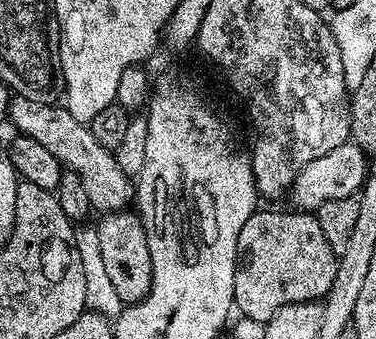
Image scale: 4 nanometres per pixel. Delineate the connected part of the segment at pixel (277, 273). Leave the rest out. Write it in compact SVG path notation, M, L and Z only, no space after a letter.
M257 210L238 234L238 263L234 274L235 307L240 316L266 322L278 309L298 302L323 301L334 282L338 253L330 250L322 226L308 210Z

